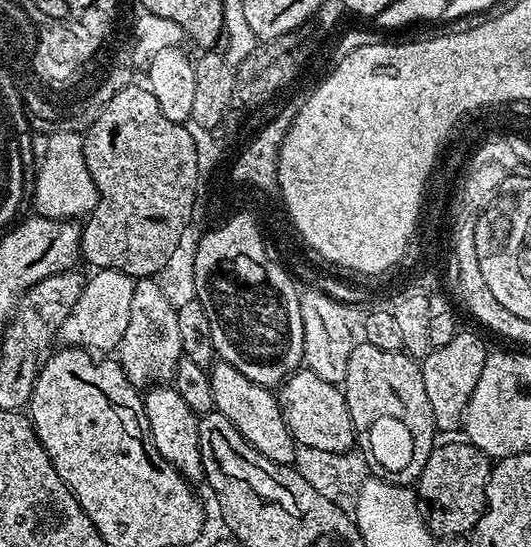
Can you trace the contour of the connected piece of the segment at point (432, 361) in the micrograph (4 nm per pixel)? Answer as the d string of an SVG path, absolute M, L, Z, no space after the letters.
M460 329L453 340L449 340L449 344L428 350L421 359L425 393L429 396L429 408L433 408L436 431L460 429L463 410L471 399L477 380L481 380L481 368L485 368L488 353L489 347L473 331Z

